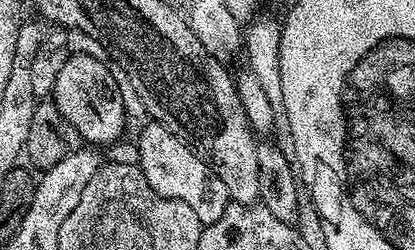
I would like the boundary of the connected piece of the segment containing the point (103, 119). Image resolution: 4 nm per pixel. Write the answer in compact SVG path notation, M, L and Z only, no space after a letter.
M73 51L58 73L58 82L54 82L50 99L58 106L58 110L62 110L62 118L66 118L66 122L70 122L74 130L78 130L81 141L89 145L112 144L124 132L124 96L116 85L115 74L96 56Z

